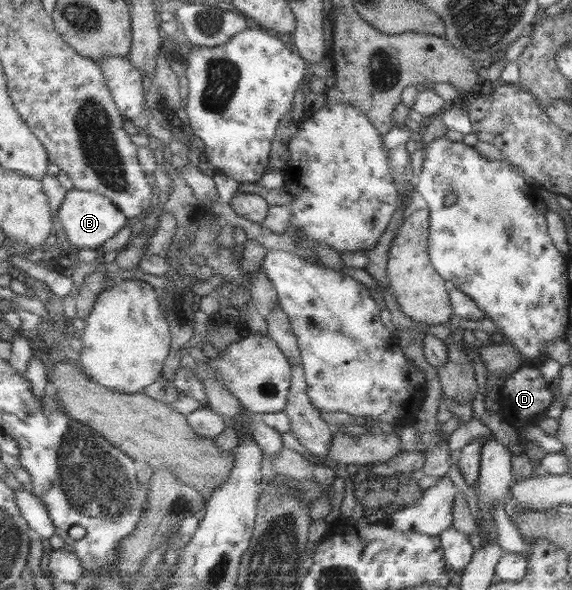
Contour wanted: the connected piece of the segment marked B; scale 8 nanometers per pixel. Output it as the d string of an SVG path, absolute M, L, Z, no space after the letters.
M76 188L68 191L66 201L60 208L59 216L70 241L75 247L99 251L102 250L104 243L112 240L113 237L128 227L127 224L130 219L109 197L105 197L101 193Z

